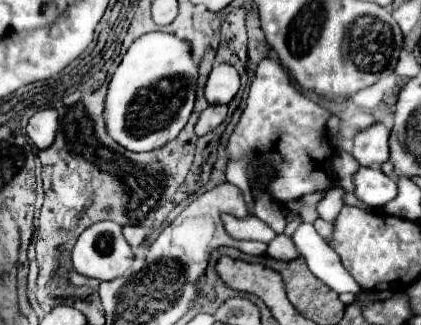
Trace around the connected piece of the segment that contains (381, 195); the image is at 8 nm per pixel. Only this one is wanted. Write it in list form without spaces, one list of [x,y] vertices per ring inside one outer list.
[[[359,167],[353,175],[355,197],[369,207],[383,207],[397,195],[397,183],[379,167]]]

